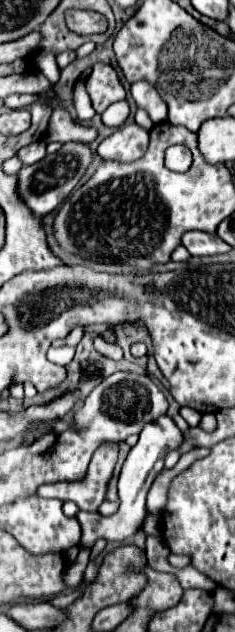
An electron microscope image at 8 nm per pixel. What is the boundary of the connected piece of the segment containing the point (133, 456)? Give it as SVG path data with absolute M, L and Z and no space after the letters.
M160 416L154 422L144 426L144 430L140 432L140 440L130 450L130 454L128 454L128 458L122 466L122 476L118 480L118 494L120 494L118 512L112 514L112 516L100 516L100 514L94 514L94 512L82 512L80 510L76 514L76 520L82 526L80 546L92 548L98 538L104 538L108 542L124 544L138 532L138 528L140 528L140 524L144 522L144 516L146 516L146 494L150 490L150 484L164 470L166 454L172 452L172 450L178 450L178 444L182 444L182 432L170 416Z

